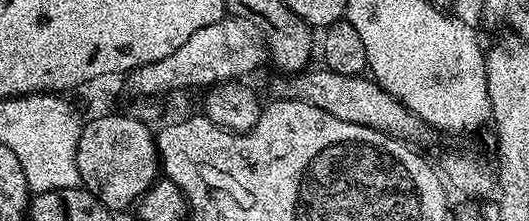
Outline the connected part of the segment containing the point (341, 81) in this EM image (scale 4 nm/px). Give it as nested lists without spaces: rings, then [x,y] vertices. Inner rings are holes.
[[[318,68],[290,75],[275,75],[271,81],[270,96],[276,101],[309,103],[313,107],[321,107],[321,111],[329,111],[329,115],[337,119],[345,119],[345,123],[364,125],[385,133],[388,137],[406,139],[411,143],[415,143],[425,131],[424,121],[414,117],[396,97],[385,91],[370,76],[337,75],[337,71]]]

